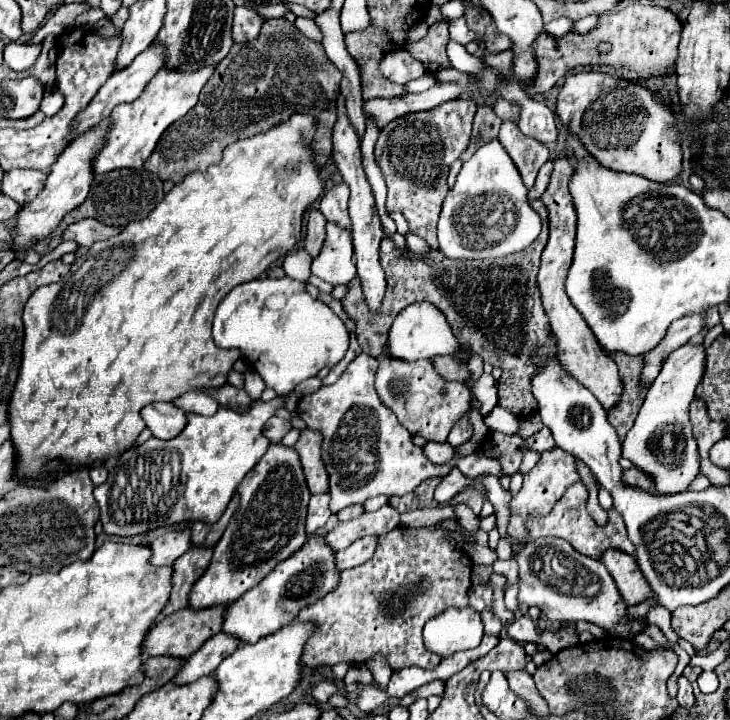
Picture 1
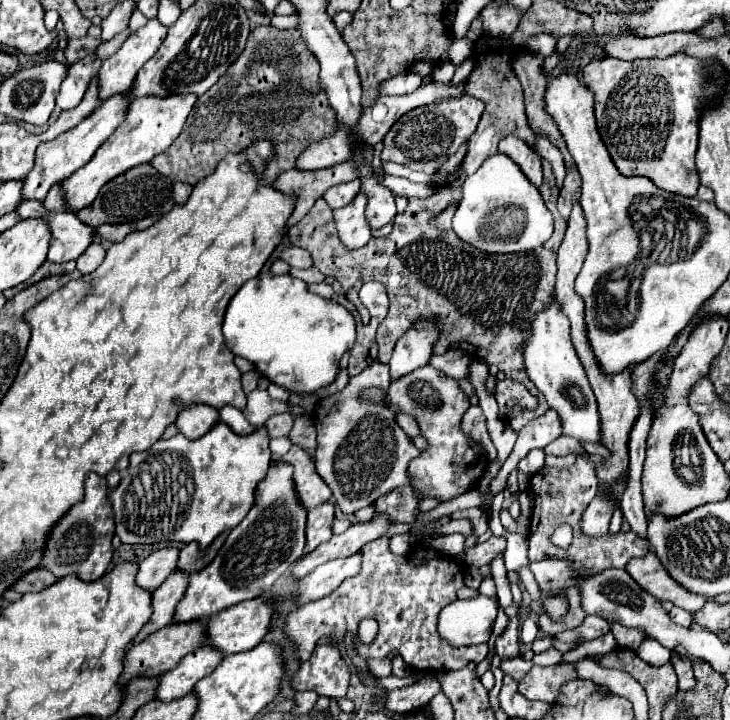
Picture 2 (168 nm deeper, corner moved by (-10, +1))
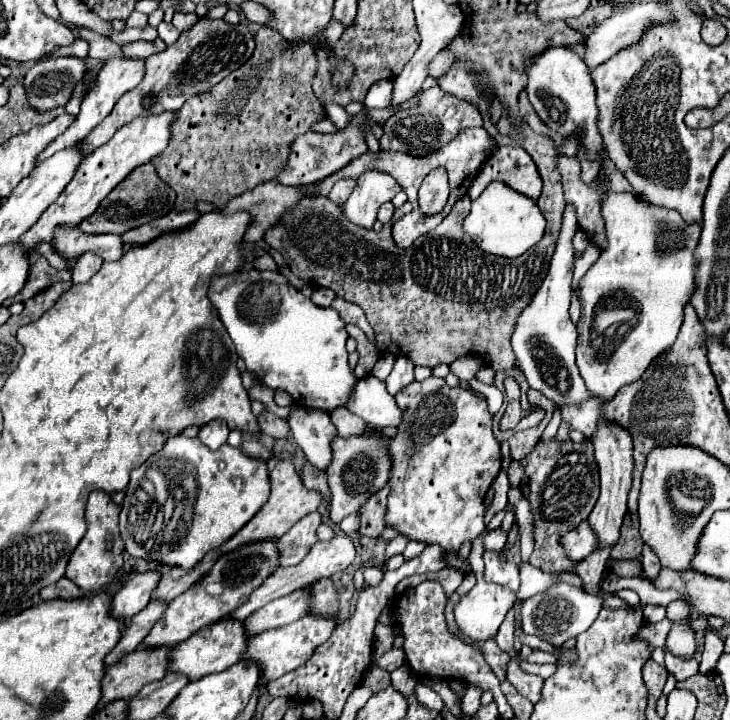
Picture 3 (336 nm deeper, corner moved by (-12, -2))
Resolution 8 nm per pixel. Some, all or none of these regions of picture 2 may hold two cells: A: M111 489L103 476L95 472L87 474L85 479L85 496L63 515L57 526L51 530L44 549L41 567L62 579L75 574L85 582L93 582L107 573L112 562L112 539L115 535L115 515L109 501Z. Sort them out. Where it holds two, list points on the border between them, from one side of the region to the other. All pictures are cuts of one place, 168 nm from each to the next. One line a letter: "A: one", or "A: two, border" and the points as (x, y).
A: one

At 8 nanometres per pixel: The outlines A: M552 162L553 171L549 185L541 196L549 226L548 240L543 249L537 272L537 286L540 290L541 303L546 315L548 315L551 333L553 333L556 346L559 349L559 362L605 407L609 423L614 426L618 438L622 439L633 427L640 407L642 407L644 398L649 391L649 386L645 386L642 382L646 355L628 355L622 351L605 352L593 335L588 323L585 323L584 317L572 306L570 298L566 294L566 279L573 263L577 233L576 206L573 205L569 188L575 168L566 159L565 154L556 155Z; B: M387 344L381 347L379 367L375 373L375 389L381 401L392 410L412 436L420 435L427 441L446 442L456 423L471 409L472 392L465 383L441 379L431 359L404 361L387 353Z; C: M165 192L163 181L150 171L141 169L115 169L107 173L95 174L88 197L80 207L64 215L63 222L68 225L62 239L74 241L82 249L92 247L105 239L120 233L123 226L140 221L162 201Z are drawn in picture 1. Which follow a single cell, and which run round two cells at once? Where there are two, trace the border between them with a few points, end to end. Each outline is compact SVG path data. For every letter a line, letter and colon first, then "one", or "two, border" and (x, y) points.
A: two, border (607, 352), (606, 354), (617, 367), (618, 376), (622, 384), (619, 398), (607, 410)
B: one
C: two, border (68, 225), (76, 220), (90, 217), (104, 224), (122, 226)

